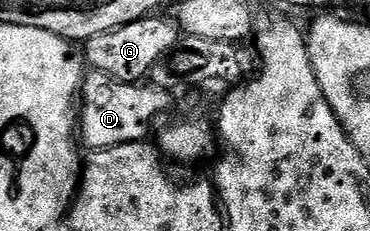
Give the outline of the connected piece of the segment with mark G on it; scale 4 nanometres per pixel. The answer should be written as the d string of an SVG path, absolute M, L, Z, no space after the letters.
M134 17L122 27L112 29L108 33L96 33L96 37L85 40L84 63L87 68L99 71L105 75L111 75L121 83L142 83L145 75L161 61L165 60L179 46L180 32L169 18L158 19L159 17Z

